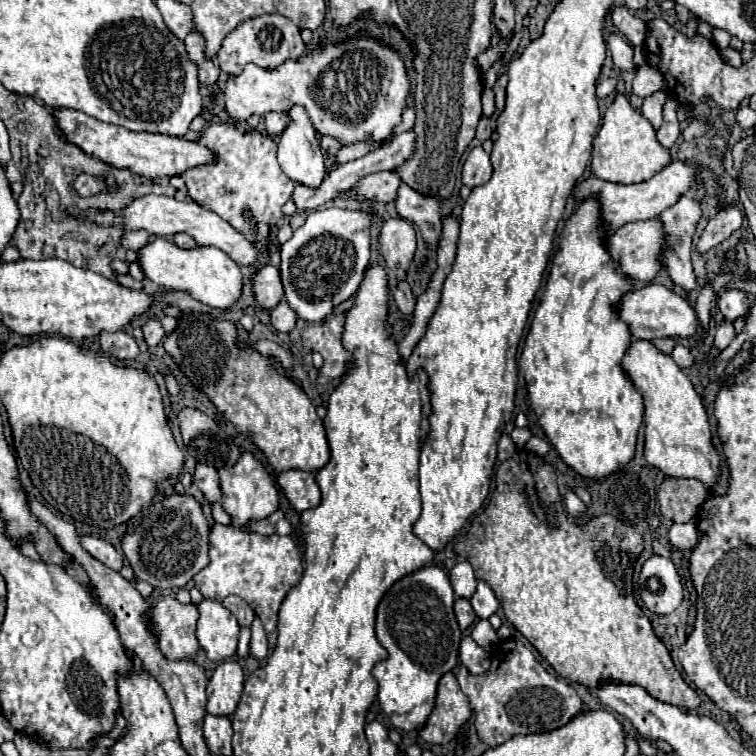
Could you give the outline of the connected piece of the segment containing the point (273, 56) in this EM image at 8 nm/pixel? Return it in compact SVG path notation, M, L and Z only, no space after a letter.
M270 14L270 16L246 20L234 32L230 32L224 38L222 48L218 52L218 64L220 64L222 72L236 76L250 62L254 62L260 68L274 70L274 68L282 66L286 60L300 60L304 56L304 52L306 52L306 46L300 38L298 26L292 20L286 20L284 16Z

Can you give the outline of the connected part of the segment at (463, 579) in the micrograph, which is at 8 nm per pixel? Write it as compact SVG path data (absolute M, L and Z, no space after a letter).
M460 562L450 570L450 582L460 598L472 598L472 594L476 592L474 570L468 562Z

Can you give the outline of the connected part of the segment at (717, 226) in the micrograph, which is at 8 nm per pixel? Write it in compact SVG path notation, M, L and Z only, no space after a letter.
M726 204L704 228L700 240L698 240L698 252L708 252L710 248L718 246L720 242L724 242L728 236L732 236L736 230L742 228L742 212L740 212L740 204Z

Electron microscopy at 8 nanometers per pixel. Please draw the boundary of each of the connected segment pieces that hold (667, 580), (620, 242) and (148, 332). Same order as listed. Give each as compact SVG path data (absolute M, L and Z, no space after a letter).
M652 556L646 560L640 572L640 582L646 582L646 588L640 590L642 602L654 612L668 616L684 600L682 578L672 560L662 556Z
M658 218L646 220L646 222L626 224L626 226L612 232L612 236L608 238L608 250L610 250L612 258L620 264L620 270L628 278L632 278L636 282L650 282L662 268L660 254L666 250L664 224Z
M150 316L146 320L146 324L142 326L142 332L144 332L144 340L148 346L158 346L166 336L162 322L160 322L160 316Z

